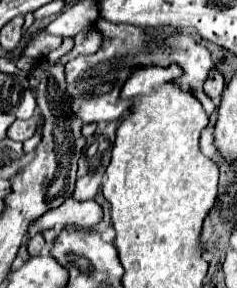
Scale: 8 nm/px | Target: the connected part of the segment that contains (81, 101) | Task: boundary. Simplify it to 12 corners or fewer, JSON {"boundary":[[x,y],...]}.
{"boundary":[[113,25],[65,67],[81,121],[129,111],[121,83],[137,67],[169,67],[201,87],[215,67],[187,29]]}

